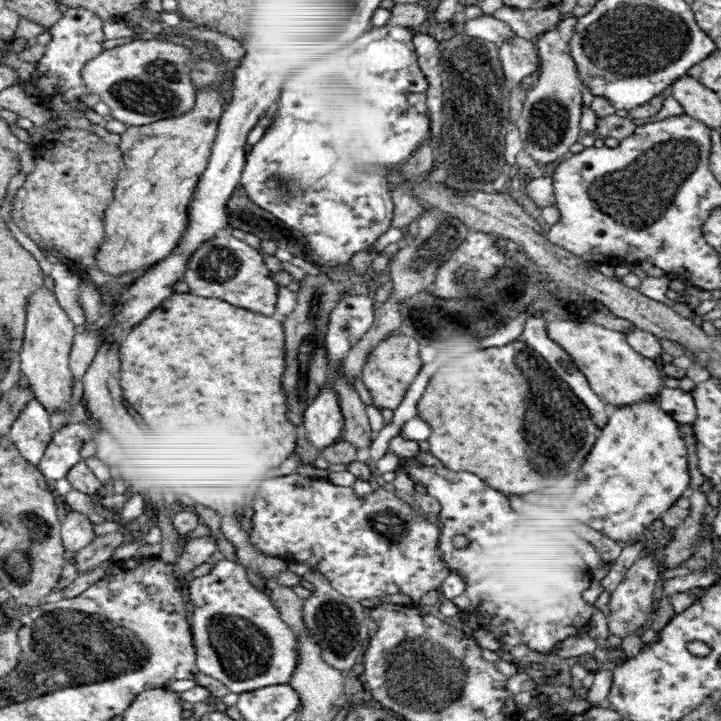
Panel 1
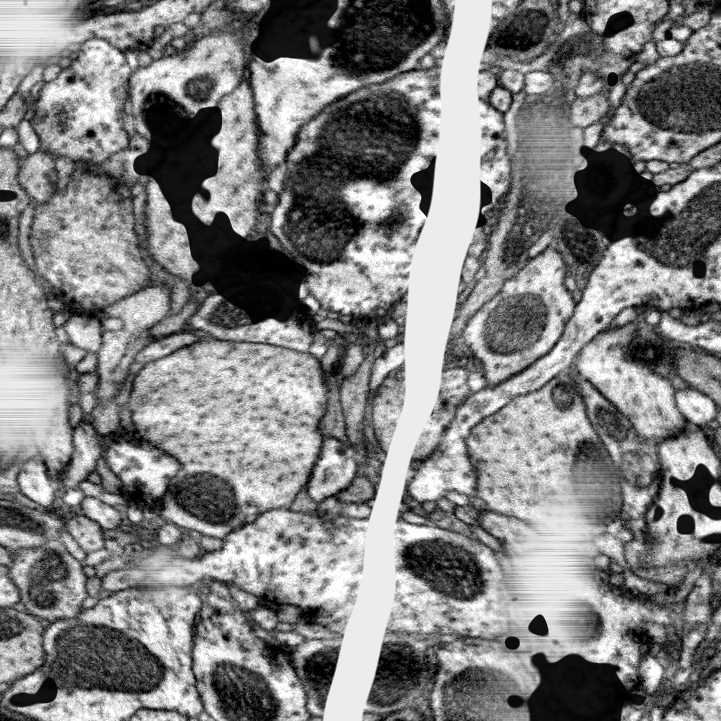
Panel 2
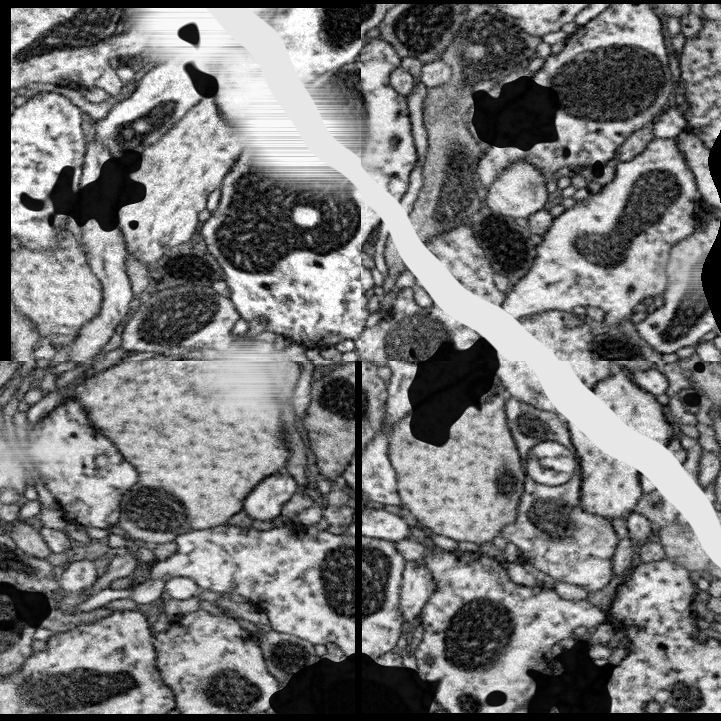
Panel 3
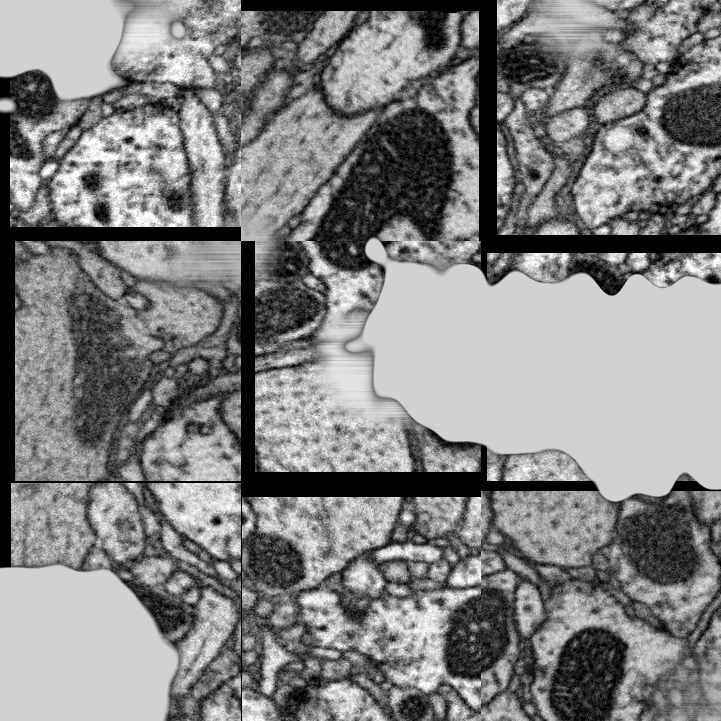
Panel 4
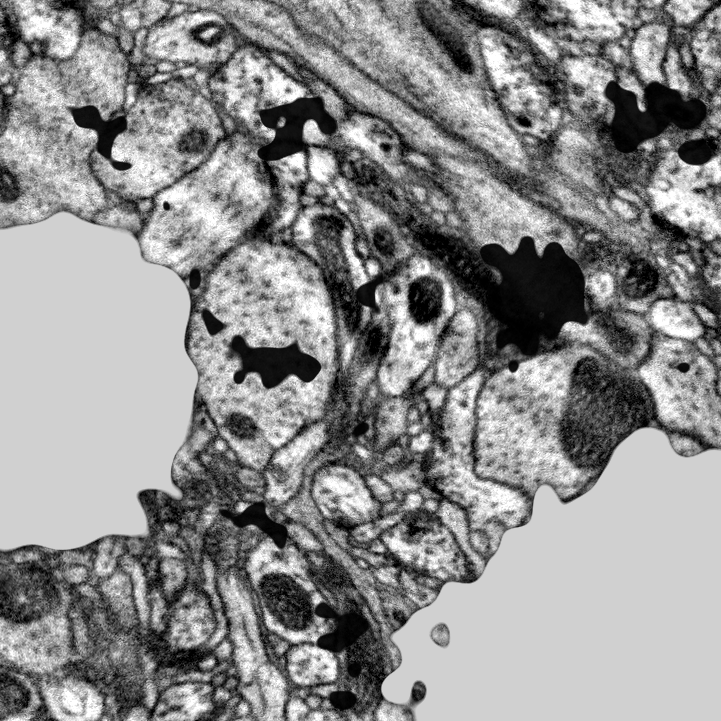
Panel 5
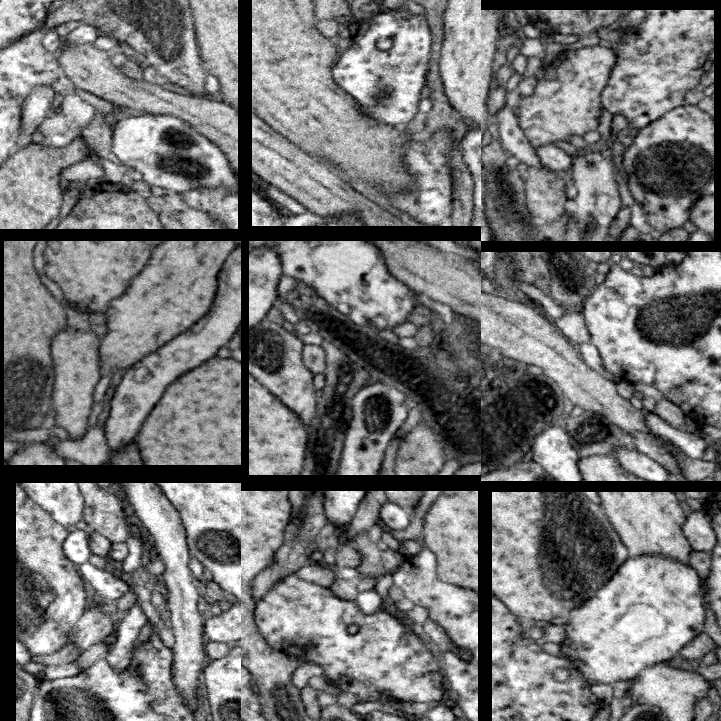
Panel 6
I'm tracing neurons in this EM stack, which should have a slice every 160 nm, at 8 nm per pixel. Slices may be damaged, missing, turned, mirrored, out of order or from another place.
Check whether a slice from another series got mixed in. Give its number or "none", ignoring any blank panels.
none

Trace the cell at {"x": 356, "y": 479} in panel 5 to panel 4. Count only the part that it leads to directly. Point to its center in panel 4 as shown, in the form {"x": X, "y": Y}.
{"x": 471, "y": 640}

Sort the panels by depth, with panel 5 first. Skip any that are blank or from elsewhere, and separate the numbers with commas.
5, 6, 1, 2, 3, 4

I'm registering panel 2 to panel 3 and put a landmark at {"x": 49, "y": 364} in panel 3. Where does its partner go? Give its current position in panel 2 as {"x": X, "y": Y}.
{"x": 107, "y": 355}

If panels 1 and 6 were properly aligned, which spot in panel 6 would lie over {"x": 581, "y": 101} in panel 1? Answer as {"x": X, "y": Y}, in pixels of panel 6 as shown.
{"x": 616, "y": 228}

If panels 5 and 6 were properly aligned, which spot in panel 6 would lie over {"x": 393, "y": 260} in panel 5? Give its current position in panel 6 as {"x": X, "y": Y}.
{"x": 340, "y": 375}

